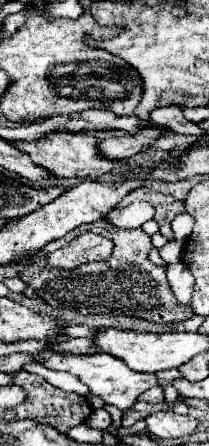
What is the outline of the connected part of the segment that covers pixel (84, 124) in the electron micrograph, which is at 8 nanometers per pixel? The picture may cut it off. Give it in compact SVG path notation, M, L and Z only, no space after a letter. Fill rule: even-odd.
M84 110L84 112L78 112L78 114L72 114L66 118L64 122L64 128L66 130L124 130L124 132L130 132L134 134L136 130L142 130L142 128L150 128L154 126L150 120L144 122L144 120L138 120L136 116L116 116L114 112L110 110Z

